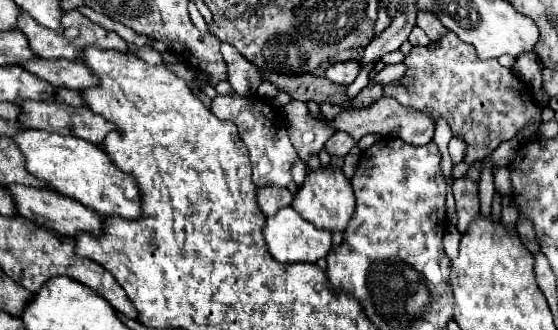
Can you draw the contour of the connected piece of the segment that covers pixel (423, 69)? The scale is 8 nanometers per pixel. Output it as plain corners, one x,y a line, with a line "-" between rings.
448,31
444,35
444,39
440,39
436,43
430,43
426,47
412,47
412,51
404,63
408,65
408,73
400,81
384,85
384,95
396,99
400,105
412,107
412,109
422,111
422,113
430,113
434,121
438,117
444,117
448,121
448,125
452,127
452,133
468,143
466,163
482,161
484,157
488,157
500,143
514,139
516,133
530,119
540,121
542,111
538,109
534,97
526,95
526,87
516,83
510,69
502,67
496,59
480,61
476,57
474,47
468,43
462,43
456,35
452,35
452,31

